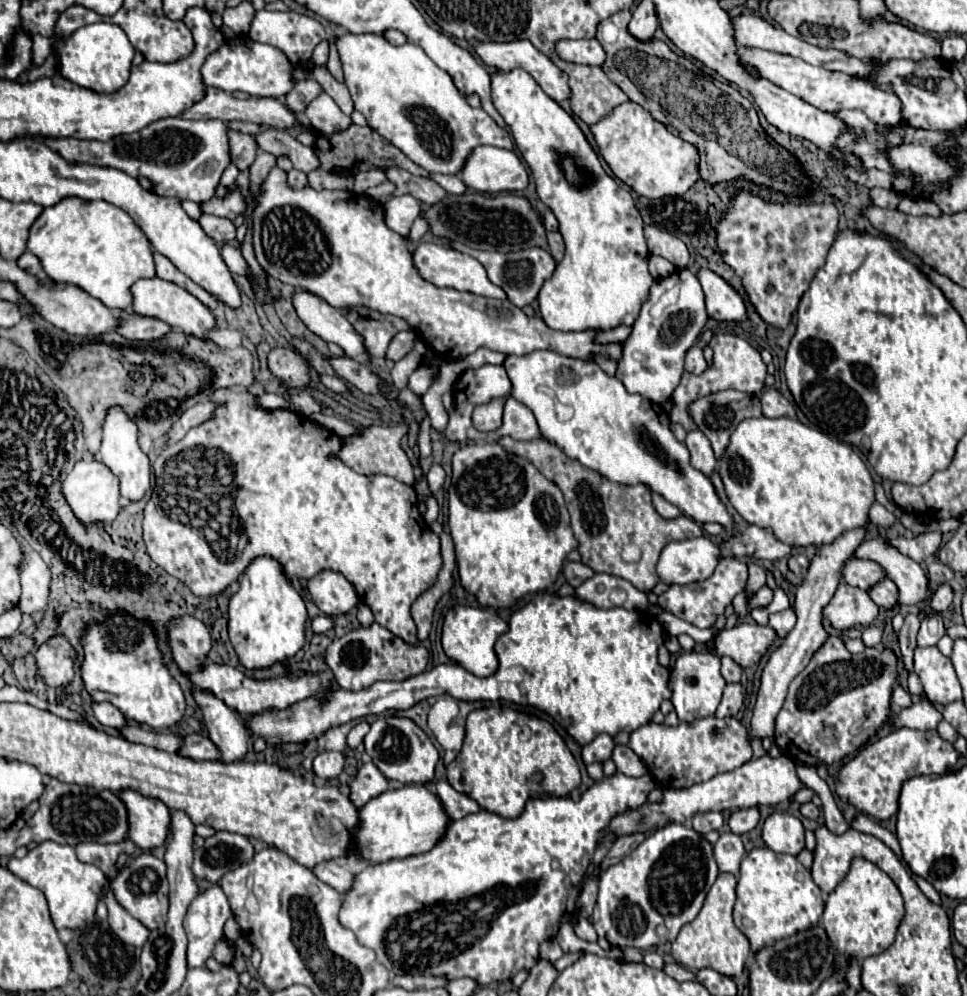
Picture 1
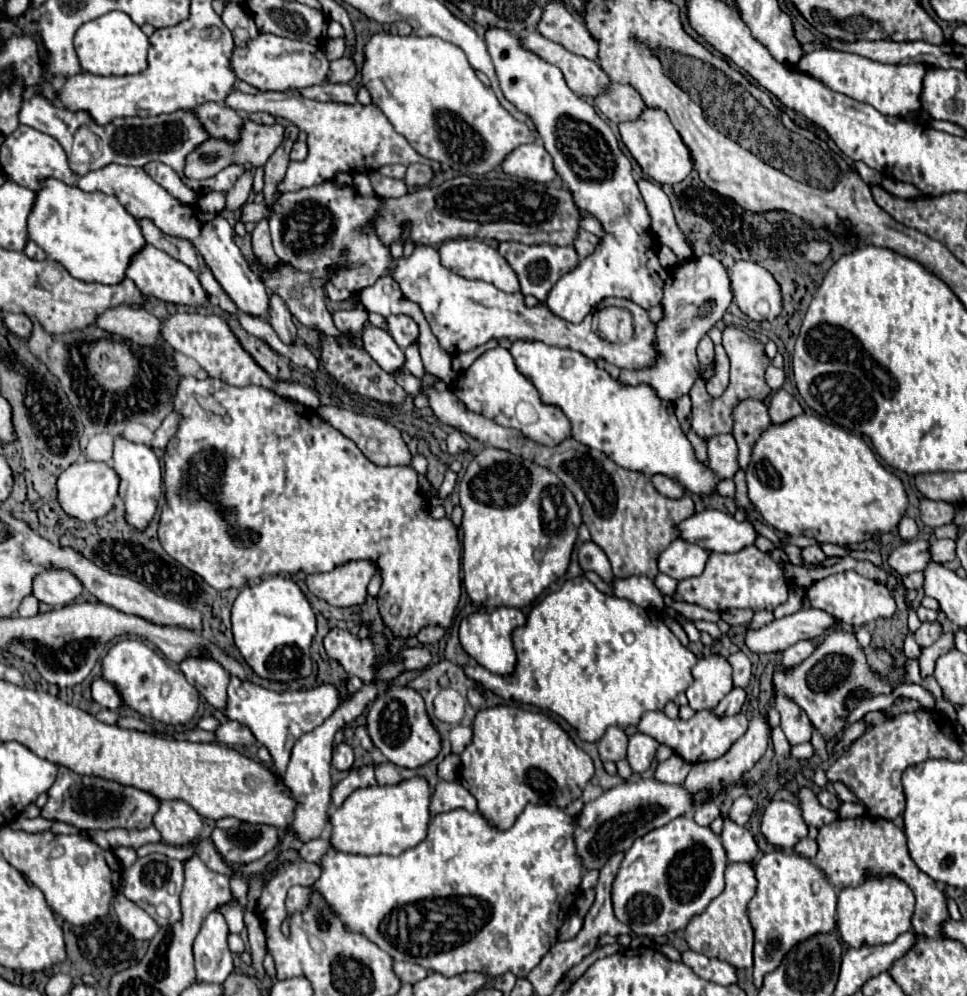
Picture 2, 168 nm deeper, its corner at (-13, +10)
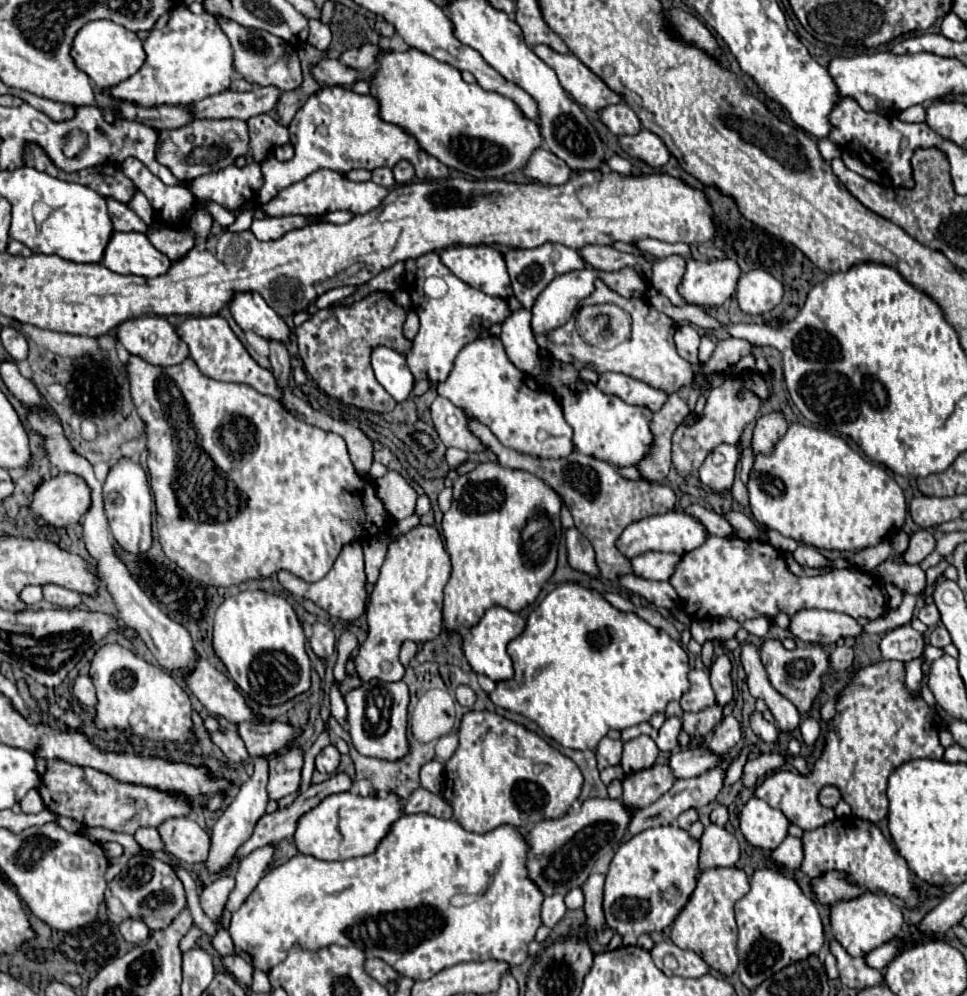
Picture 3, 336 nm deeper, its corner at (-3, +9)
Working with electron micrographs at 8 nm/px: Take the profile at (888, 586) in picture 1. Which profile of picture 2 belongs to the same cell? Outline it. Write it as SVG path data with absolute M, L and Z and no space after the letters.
M911 572L907 576L901 578L901 584L907 588L907 590L919 590L923 586L923 572Z

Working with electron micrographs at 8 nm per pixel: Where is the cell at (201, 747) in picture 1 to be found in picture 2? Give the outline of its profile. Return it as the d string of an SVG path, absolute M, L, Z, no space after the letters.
M227 720L225 724L221 724L215 730L217 742L223 742L227 746L251 746L255 744L255 736L251 734L251 730L239 722Z

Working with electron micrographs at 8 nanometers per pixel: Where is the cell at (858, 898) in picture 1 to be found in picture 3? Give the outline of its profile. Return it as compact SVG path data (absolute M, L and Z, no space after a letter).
M863 893L857 899L841 901L831 907L831 933L851 957L863 957L869 951L893 941L903 931L903 913L885 893Z

